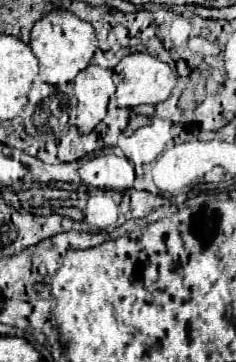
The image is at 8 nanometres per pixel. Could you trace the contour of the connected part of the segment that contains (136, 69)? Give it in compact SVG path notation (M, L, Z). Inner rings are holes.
M135 52L119 60L119 64L113 68L113 80L117 86L115 100L119 108L133 108L141 104L159 104L169 98L171 90L177 86L177 74L165 64L159 62L157 58L145 54L145 52Z

